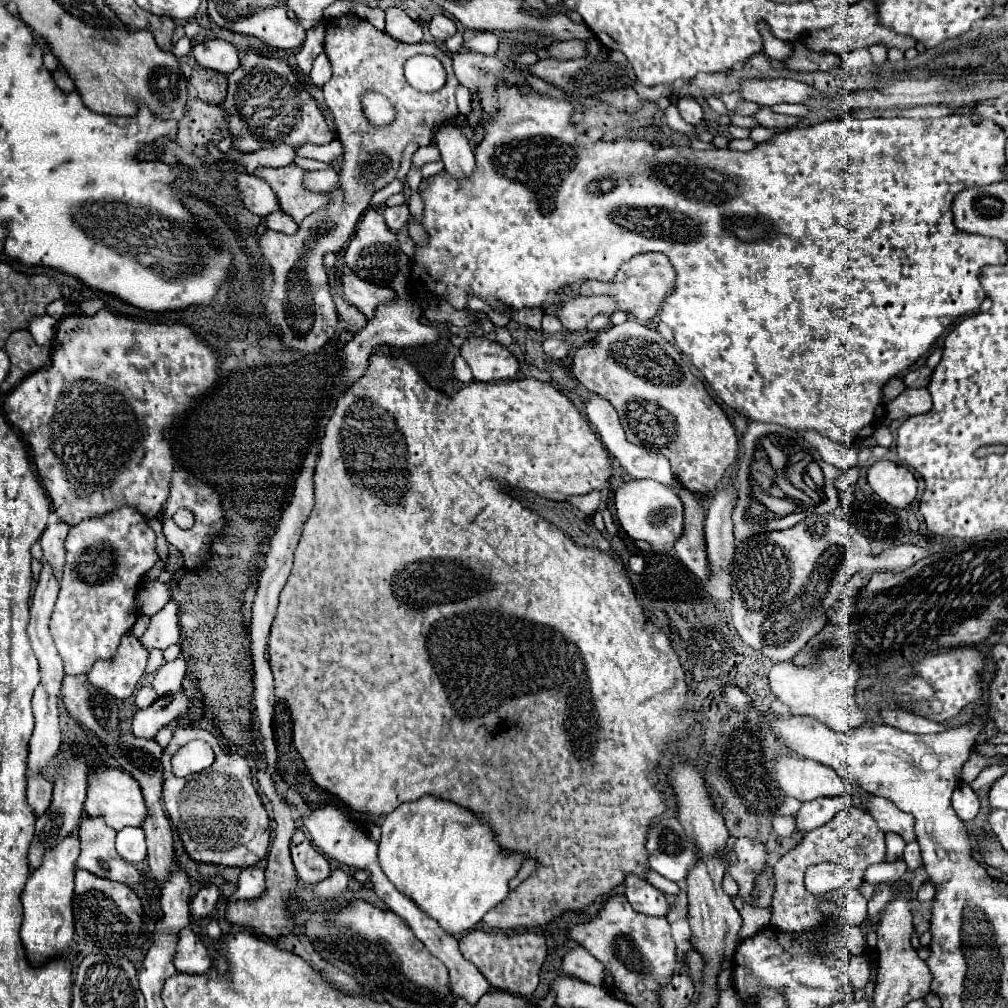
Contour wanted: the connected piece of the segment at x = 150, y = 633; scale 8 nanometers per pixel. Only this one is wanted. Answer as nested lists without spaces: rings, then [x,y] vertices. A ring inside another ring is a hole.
[[[168,601],[156,615],[150,619],[148,631],[142,635],[142,645],[148,649],[166,649],[180,641],[178,629],[178,603]]]

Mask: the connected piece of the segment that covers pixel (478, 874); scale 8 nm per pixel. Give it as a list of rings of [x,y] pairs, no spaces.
[[[424,795],[418,801],[402,803],[402,807],[396,807],[384,817],[378,859],[386,877],[402,893],[434,917],[450,935],[460,935],[462,931],[476,927],[476,923],[480,923],[490,909],[506,899],[510,891],[508,883],[518,875],[526,855],[522,851],[504,849],[498,843],[494,829],[480,815],[474,815],[474,811],[458,807],[448,799],[438,799],[436,795]]]

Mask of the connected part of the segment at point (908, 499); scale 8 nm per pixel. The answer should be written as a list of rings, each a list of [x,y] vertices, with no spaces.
[[[876,461],[868,469],[868,483],[881,499],[898,509],[912,505],[918,495],[916,477],[906,467],[892,461]]]

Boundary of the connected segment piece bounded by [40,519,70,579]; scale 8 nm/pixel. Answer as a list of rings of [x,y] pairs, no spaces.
[[[54,519],[44,529],[42,539],[40,539],[40,545],[42,545],[42,551],[44,551],[44,559],[52,563],[54,573],[56,573],[58,579],[60,579],[62,567],[64,567],[64,539],[68,535],[68,529],[70,529],[68,523],[62,523],[62,521]]]

